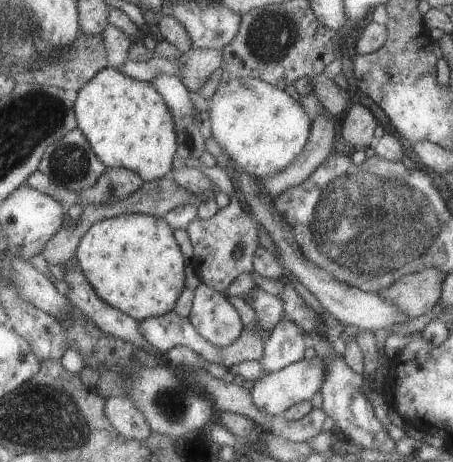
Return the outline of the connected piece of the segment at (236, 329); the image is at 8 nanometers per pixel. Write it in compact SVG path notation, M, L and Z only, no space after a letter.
M205 283L196 289L190 321L204 339L219 348L237 342L245 330L239 311L223 293Z

